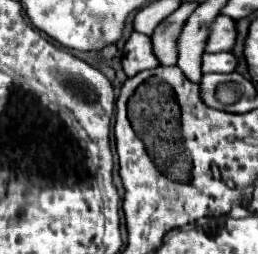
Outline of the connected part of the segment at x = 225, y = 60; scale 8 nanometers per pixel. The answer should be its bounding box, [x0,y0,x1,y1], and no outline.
[203,52,237,72]

